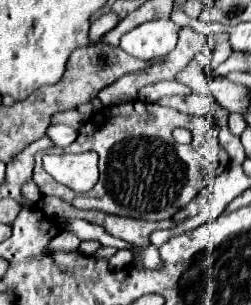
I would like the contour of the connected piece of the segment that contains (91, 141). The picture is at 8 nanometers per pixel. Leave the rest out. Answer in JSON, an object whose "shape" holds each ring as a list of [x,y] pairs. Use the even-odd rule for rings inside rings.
{"shape":[[[125,102],[125,104],[115,104],[115,106],[107,106],[101,112],[93,114],[81,128],[79,128],[79,138],[67,146],[67,148],[51,148],[51,154],[63,154],[63,152],[85,152],[85,150],[95,150],[99,154],[99,182],[95,188],[91,188],[89,192],[71,192],[68,188],[58,182],[55,182],[41,164],[41,156],[45,152],[39,152],[35,156],[35,172],[33,172],[33,180],[39,186],[43,196],[57,196],[77,208],[85,208],[85,210],[101,210],[107,214],[117,214],[117,216],[131,216],[131,218],[141,218],[141,220],[169,220],[173,218],[181,208],[185,208],[207,184],[211,184],[219,174],[225,172],[225,168],[229,166],[229,156],[227,152],[219,146],[217,142],[217,124],[207,116],[189,116],[183,114],[175,108],[169,106],[161,106],[161,104],[147,104],[147,102]],[[183,126],[189,128],[193,132],[193,142],[191,144],[177,144],[171,136],[173,128]],[[141,154],[141,162],[135,162],[135,158]]]}

